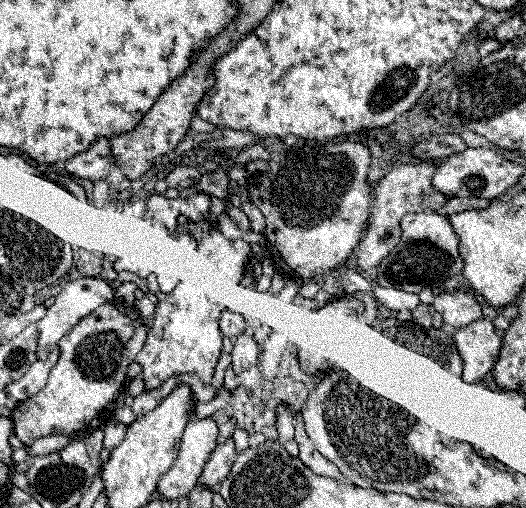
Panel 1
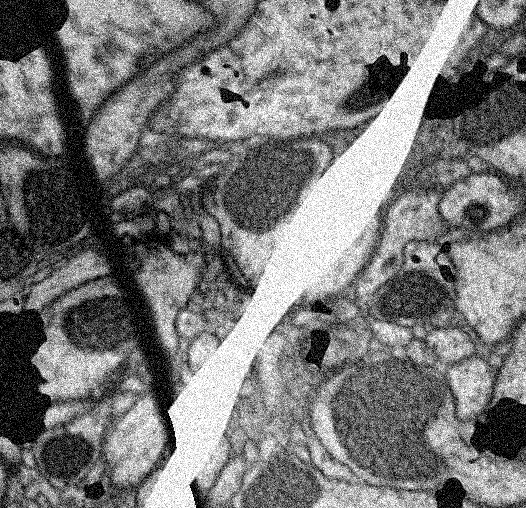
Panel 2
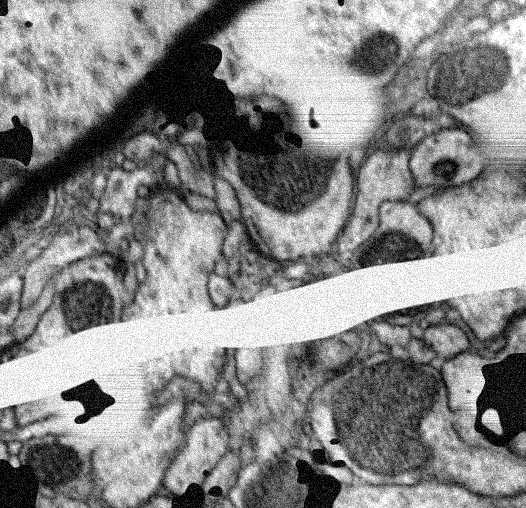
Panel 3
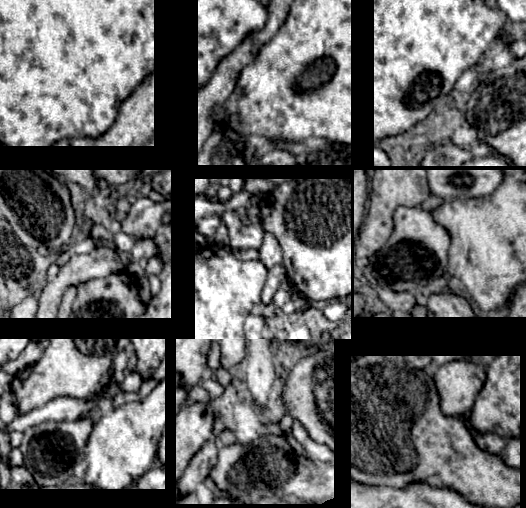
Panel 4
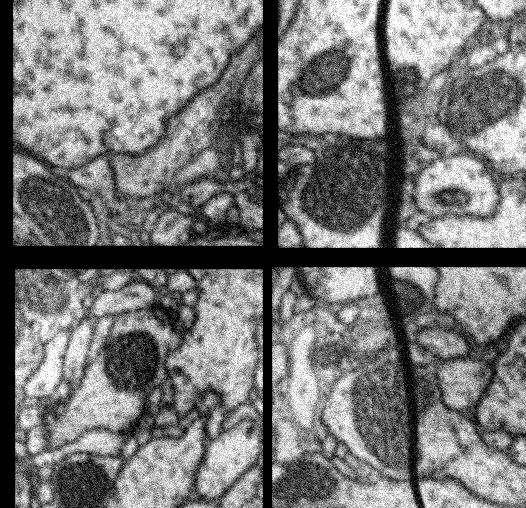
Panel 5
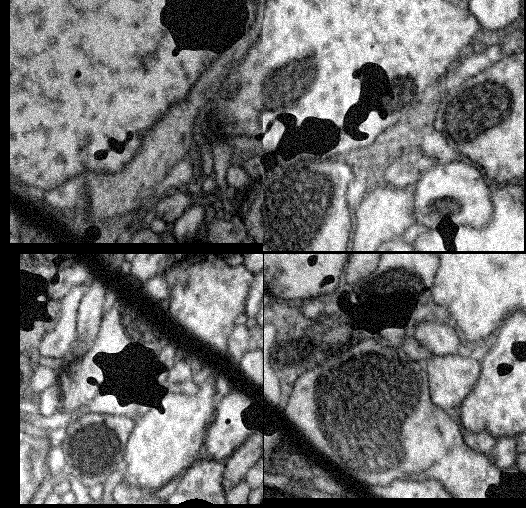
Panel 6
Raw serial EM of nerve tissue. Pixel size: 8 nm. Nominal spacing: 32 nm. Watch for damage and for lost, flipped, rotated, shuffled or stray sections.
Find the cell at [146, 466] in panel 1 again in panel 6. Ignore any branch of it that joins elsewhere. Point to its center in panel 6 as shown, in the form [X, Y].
[166, 441]

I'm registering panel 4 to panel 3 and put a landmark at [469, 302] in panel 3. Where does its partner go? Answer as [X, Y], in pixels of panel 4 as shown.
[473, 272]

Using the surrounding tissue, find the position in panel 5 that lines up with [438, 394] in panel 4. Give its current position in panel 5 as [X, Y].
[442, 390]

